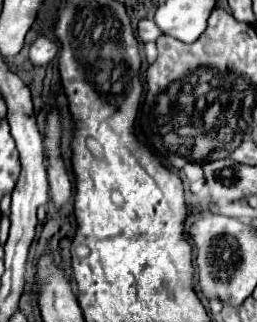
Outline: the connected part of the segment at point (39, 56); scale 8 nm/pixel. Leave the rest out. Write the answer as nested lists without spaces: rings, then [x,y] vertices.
[[[39,36],[39,38],[33,42],[33,46],[31,46],[29,60],[31,60],[33,66],[45,66],[45,64],[49,64],[49,62],[57,56],[57,50],[59,50],[59,46],[57,46],[55,40]]]

